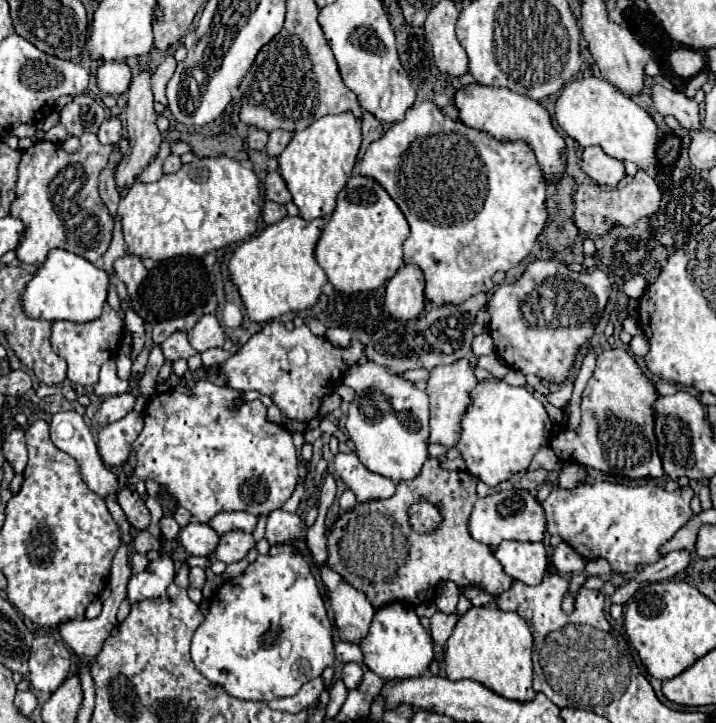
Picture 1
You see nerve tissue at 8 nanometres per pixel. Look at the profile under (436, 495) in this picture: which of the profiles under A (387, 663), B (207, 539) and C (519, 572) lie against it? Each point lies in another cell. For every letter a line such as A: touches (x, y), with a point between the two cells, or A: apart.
A: touches (395, 603)
B: apart
C: touches (502, 566)

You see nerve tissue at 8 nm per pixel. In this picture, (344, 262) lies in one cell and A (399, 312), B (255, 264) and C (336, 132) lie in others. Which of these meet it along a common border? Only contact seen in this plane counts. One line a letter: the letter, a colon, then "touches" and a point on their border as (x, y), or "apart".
A: touches (394, 273)
B: touches (314, 253)
C: touches (338, 193)

